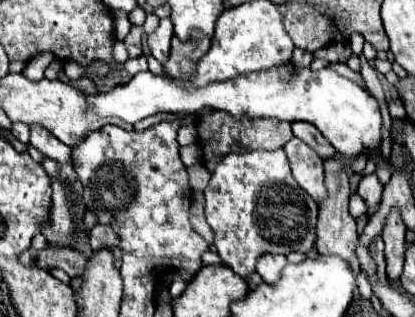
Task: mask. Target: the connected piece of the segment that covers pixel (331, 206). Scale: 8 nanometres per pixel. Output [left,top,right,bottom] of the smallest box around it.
[315,158,359,274]

